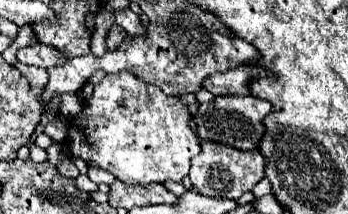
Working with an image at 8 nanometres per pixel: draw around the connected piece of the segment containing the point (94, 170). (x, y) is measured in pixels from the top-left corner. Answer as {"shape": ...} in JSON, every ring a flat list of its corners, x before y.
{"shape":[[88,167,88,177,90,177,94,183,106,183,106,185,110,185,110,183,116,179,112,173,102,171,102,169,98,169,98,167]]}

